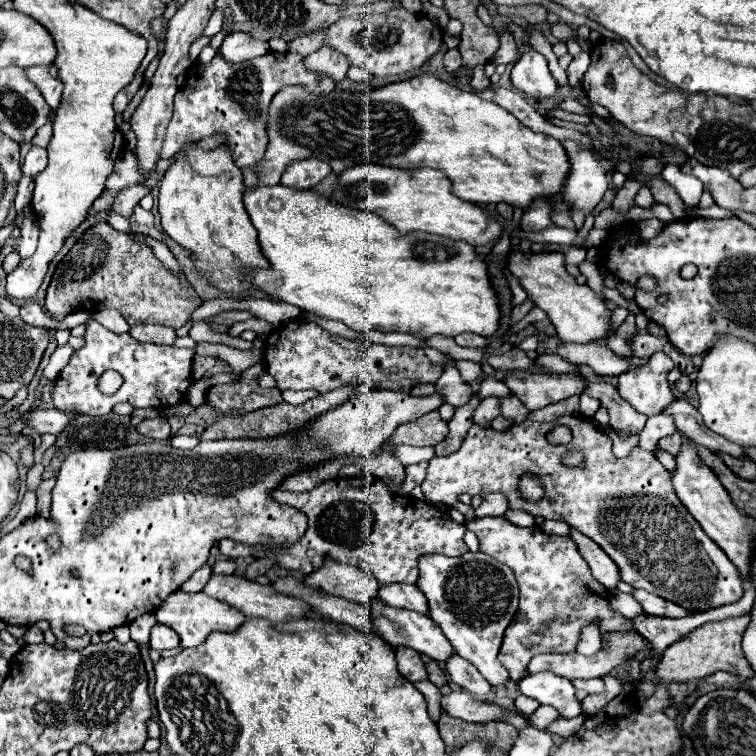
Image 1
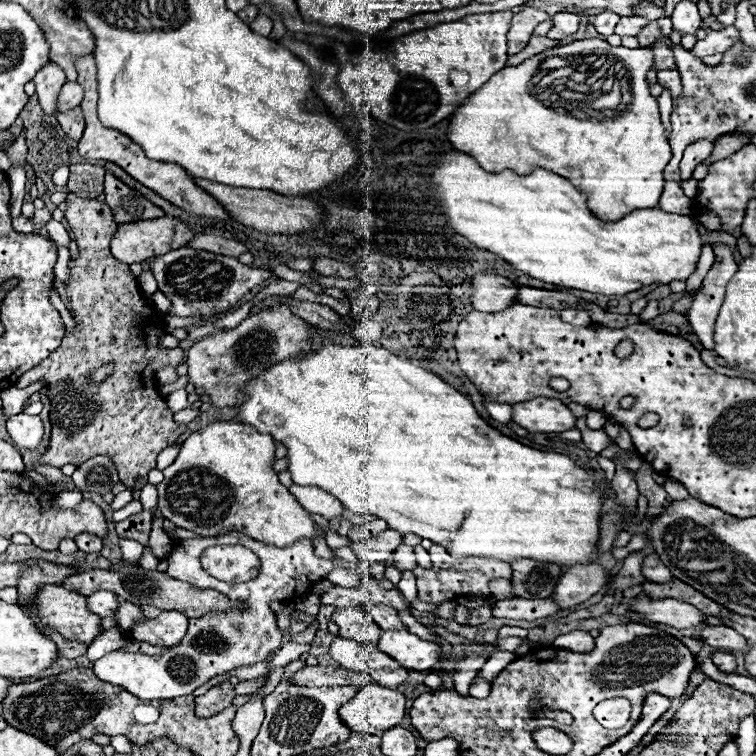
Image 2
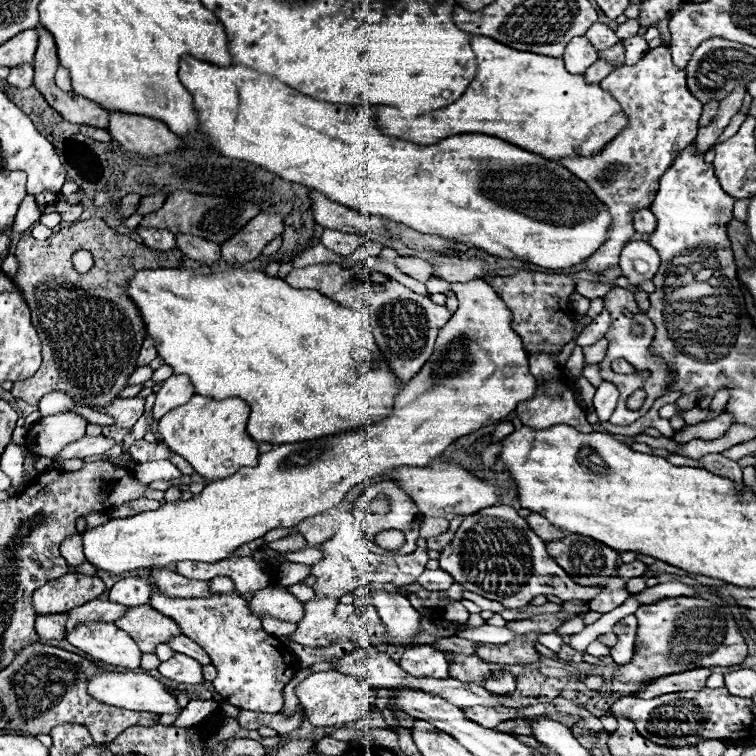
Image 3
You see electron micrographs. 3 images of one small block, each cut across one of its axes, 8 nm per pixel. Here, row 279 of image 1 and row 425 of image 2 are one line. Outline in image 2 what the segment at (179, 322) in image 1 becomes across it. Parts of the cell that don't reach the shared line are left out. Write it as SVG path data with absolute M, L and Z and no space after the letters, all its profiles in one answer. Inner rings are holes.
M68 193L68 207L64 212L65 218L75 236L78 246L78 258L68 264L70 280L64 286L68 296L68 306L76 320L74 332L66 334L60 348L52 352L54 358L40 362L36 368L28 370L16 382L16 388L30 386L32 382L42 380L46 394L50 394L50 420L52 420L52 438L40 462L62 468L64 464L84 464L94 456L108 456L118 468L119 479L132 490L140 490L148 484L148 472L156 468L156 456L176 444L178 436L186 430L178 426L172 416L174 412L168 410L166 402L158 394L156 372L164 366L178 366L184 360L184 350L180 348L160 348L160 336L164 332L164 316L154 308L154 304L140 292L136 286L136 276L130 272L128 264L116 260L110 254L110 240L116 234L118 224L114 222L114 214L106 204L98 200L84 200L75 194ZM102 366L112 366L108 378L100 384L90 382L90 374Z

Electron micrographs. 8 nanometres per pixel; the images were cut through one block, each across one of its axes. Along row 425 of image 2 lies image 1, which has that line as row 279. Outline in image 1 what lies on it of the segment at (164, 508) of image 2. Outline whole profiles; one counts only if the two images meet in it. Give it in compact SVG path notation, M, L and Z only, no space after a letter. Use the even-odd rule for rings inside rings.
M188 142L174 158L174 164L166 170L158 186L158 212L164 232L192 252L198 270L204 272L216 288L228 294L246 294L252 284L240 272L246 266L264 268L268 260L260 252L256 228L244 208L242 172L234 164L230 148L220 144L212 150L204 150L198 142Z

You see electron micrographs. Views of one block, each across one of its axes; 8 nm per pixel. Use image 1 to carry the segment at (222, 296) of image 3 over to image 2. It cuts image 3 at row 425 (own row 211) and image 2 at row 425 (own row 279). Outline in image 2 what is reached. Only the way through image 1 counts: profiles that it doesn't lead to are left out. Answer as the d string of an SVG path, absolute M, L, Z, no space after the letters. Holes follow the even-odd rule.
M330 342L320 344L312 348L308 354L304 354L302 358L282 360L274 364L254 380L246 382L242 390L244 390L244 400L234 406L238 410L238 420L258 428L260 432L270 432L276 442L286 446L288 472L292 474L294 484L318 486L330 492L342 502L344 510L348 510L350 514L376 514L388 522L388 528L400 534L412 532L418 534L420 538L428 538L434 544L444 546L454 558L478 556L478 558L496 558L504 562L530 558L530 560L558 562L564 566L586 564L596 558L596 536L598 536L598 520L602 510L602 492L596 486L596 482L586 474L586 470L576 466L576 462L564 454L534 450L500 434L496 428L488 426L478 416L468 396L460 394L456 388L446 384L430 370L420 368L410 360L396 356L386 348L376 348L374 344L362 344L362 346L344 346Z

